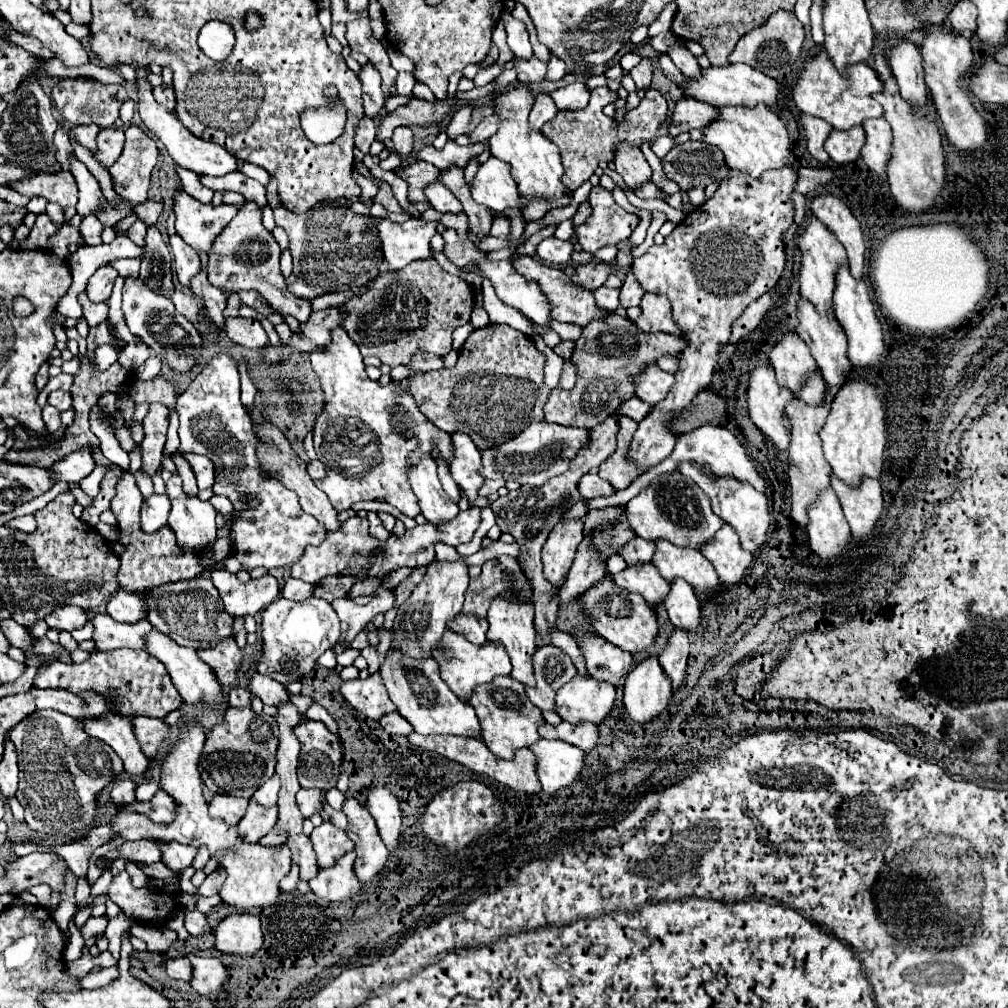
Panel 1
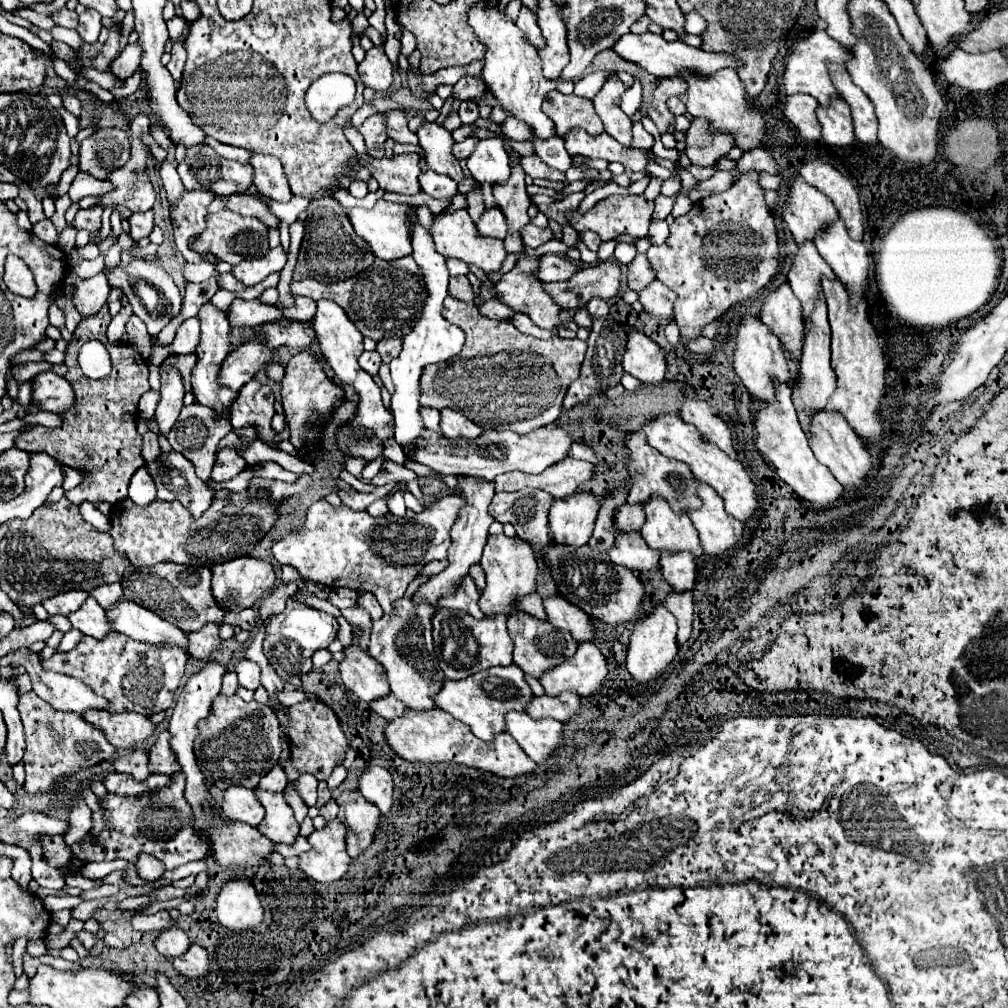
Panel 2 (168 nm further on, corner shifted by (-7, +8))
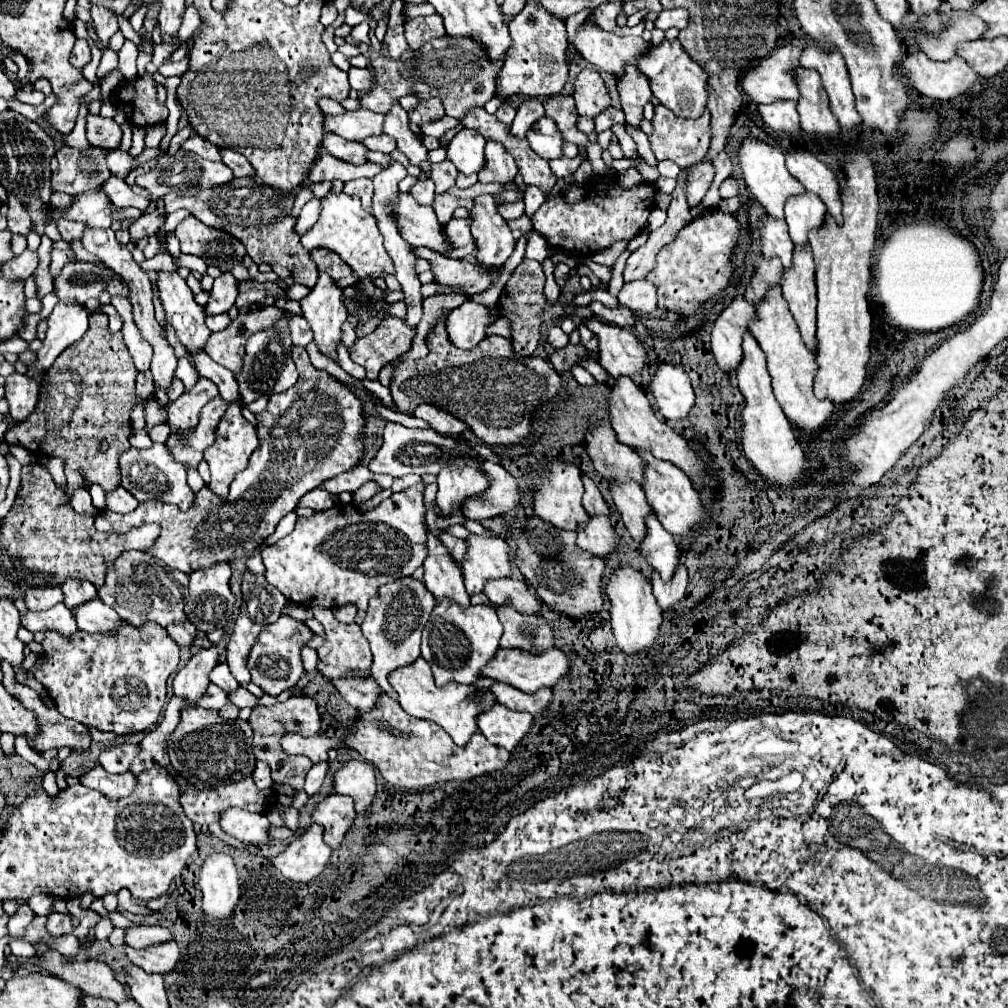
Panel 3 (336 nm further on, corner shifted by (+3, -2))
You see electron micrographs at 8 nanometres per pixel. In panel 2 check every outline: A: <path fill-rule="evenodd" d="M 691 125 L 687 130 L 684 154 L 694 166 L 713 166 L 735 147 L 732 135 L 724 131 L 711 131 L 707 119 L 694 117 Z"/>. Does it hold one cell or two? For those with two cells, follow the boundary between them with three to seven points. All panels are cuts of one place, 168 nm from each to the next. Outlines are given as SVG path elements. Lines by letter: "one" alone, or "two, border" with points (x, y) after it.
A: one

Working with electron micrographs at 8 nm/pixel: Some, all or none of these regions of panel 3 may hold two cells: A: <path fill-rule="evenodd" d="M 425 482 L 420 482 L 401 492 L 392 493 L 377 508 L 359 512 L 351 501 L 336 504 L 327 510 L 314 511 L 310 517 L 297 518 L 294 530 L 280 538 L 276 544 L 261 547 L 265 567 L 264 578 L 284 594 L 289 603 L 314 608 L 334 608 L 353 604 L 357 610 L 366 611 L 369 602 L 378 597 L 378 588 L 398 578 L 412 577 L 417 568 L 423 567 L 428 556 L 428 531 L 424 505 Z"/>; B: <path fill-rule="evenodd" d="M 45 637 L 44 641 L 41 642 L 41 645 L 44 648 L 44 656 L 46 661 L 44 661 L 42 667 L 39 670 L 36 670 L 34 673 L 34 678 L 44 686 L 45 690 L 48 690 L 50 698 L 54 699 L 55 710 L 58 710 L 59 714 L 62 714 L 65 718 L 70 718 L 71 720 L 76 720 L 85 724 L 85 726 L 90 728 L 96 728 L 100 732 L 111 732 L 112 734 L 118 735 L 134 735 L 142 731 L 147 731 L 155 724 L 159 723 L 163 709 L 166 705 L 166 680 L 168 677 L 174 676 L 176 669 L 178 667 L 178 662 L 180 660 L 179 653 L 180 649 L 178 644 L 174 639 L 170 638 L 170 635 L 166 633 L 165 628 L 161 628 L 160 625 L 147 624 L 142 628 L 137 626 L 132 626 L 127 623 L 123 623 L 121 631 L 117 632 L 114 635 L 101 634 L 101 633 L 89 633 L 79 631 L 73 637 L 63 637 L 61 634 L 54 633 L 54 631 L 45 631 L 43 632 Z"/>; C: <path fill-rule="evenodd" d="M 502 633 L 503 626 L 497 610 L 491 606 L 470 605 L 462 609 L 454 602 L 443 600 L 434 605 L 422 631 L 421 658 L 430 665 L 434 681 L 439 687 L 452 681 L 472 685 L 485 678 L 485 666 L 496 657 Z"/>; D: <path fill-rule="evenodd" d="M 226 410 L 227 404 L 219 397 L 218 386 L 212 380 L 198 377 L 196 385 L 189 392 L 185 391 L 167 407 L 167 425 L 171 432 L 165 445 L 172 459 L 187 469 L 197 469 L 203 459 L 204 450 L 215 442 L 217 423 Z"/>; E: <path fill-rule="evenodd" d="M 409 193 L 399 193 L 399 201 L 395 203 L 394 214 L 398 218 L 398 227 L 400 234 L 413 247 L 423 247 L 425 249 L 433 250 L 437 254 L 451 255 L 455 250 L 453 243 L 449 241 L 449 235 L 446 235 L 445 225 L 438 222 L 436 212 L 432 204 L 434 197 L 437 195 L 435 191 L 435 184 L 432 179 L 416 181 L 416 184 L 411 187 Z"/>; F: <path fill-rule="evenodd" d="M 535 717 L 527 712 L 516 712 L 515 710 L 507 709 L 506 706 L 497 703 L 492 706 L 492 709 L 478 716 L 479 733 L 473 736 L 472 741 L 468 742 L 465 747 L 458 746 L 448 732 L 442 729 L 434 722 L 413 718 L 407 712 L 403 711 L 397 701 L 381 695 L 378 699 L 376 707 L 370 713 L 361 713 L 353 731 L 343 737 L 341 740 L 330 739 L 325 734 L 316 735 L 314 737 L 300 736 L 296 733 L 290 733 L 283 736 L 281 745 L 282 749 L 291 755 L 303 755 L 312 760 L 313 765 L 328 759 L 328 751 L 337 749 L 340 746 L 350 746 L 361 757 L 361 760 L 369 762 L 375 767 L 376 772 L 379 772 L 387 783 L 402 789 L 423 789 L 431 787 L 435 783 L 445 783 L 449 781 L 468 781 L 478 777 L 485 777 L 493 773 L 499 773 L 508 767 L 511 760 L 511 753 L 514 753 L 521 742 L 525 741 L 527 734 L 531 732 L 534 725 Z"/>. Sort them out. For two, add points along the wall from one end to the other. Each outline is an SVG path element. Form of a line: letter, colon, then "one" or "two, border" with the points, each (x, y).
A: one
B: one
C: one
D: two, border (218, 397), (210, 400), (199, 411), (195, 426), (189, 430), (171, 431)
E: two, border (410, 193), (410, 196), (415, 201), (422, 205), (431, 206)
F: two, border (479, 733), (495, 744), (510, 753)

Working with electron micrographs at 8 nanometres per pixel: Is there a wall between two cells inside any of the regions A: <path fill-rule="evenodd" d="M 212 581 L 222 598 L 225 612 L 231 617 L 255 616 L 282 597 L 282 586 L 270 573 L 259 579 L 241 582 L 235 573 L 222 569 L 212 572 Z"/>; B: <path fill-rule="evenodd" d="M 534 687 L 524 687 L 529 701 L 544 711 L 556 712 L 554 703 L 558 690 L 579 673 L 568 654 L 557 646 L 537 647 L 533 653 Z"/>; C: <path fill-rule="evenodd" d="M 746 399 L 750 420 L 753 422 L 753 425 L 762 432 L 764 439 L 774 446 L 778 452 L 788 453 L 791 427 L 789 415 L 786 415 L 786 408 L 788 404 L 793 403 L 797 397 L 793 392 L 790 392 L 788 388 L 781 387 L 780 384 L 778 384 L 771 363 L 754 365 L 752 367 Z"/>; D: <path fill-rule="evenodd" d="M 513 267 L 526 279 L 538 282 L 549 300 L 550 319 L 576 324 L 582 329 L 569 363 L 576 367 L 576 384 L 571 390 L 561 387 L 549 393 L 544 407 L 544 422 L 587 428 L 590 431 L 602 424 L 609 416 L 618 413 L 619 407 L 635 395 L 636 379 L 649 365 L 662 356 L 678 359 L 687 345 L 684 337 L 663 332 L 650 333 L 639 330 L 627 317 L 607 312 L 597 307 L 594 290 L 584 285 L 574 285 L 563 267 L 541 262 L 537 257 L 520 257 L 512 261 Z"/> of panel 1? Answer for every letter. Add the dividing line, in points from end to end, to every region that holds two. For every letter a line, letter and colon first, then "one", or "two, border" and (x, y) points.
A: one
B: one
C: one
D: two, border (611, 312), (606, 318), (592, 320), (582, 329)

